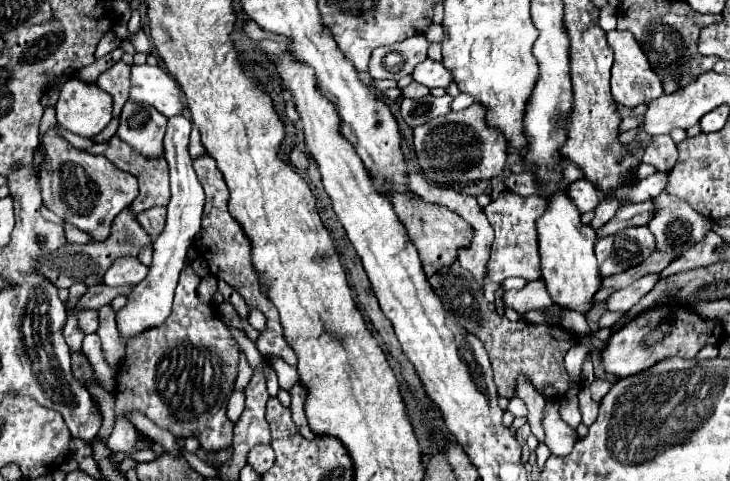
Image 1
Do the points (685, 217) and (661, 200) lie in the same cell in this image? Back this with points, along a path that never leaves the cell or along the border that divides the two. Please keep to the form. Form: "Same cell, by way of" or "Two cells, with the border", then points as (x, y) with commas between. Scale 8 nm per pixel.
Same cell, by way of (674, 210)

